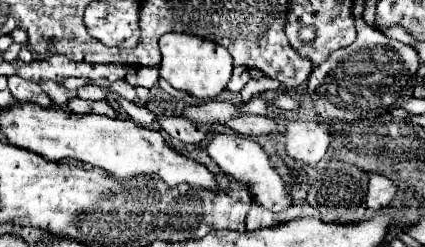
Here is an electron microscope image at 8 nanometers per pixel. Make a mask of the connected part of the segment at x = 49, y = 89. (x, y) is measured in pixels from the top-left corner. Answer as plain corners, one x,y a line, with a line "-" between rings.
40,81
44,93
52,99
54,105
62,105
66,107
70,103
70,99
76,97
76,91
68,91
62,83
56,83
56,81

